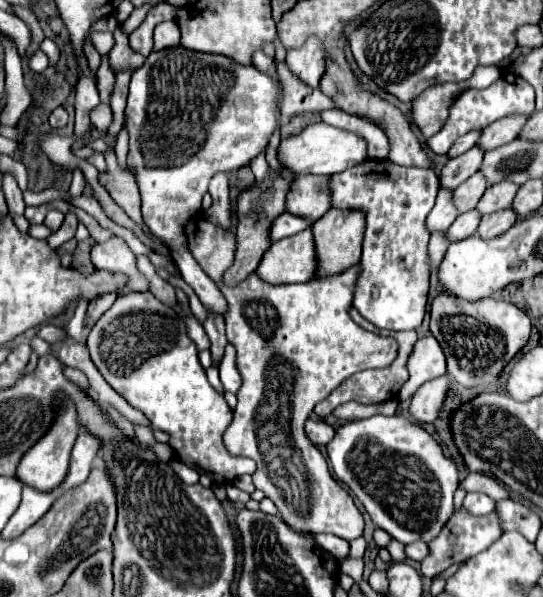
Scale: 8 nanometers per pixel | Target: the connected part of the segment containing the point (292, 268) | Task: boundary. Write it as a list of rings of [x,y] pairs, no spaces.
[[[304,229],[288,239],[276,241],[264,253],[256,273],[272,285],[312,281],[316,271],[312,229]]]

